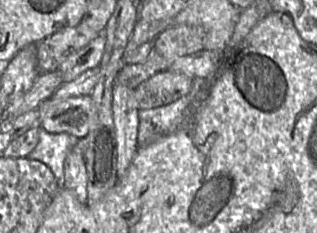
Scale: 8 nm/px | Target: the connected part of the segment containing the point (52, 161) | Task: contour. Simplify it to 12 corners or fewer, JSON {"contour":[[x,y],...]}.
{"contour":[[49,133],[27,156],[47,165],[59,188],[64,162],[75,140],[67,133]]}

